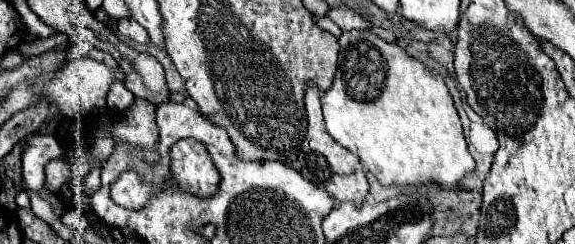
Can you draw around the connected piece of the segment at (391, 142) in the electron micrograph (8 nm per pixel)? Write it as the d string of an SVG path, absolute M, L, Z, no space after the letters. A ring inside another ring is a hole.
M369 30L343 32L339 46L333 84L321 96L327 132L337 140L337 144L355 152L363 168L373 172L383 186L403 188L409 184L421 186L437 182L441 188L457 188L465 174L475 168L475 160L467 150L461 120L443 78L437 72L427 70L397 44L389 44Z

